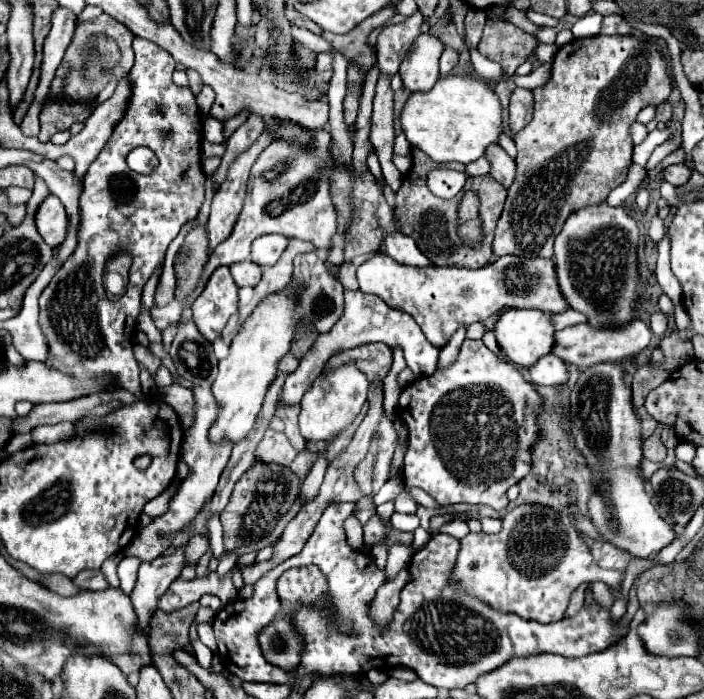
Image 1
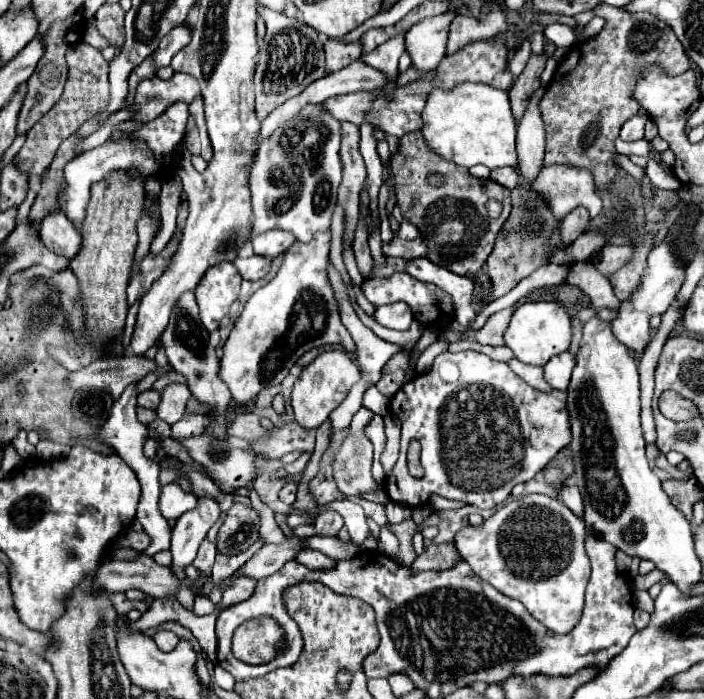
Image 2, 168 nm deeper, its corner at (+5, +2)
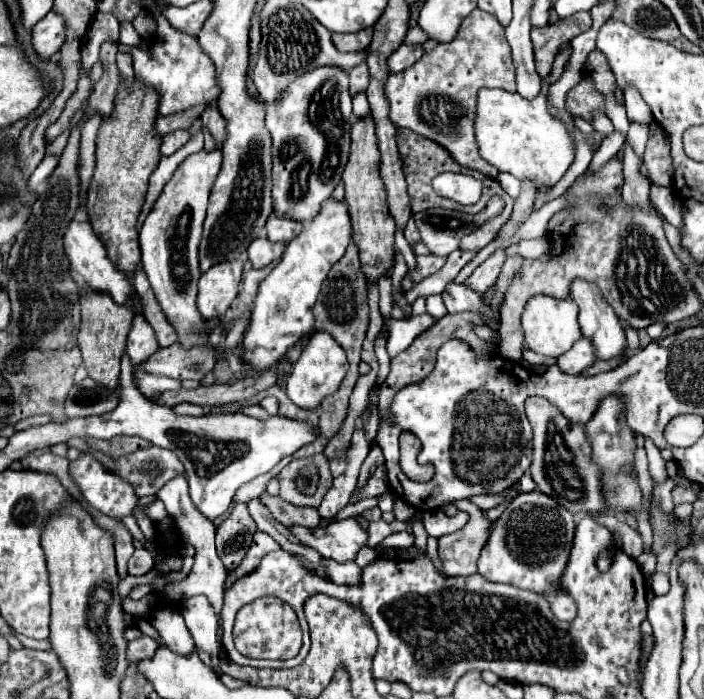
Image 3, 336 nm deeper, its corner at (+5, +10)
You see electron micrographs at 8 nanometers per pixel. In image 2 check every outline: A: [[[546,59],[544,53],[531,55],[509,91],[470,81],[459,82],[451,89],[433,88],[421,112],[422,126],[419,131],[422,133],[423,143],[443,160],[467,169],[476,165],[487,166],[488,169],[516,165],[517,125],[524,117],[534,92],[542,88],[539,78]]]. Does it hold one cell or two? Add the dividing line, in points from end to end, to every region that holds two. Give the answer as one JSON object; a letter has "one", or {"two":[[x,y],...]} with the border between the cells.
{"A":{"two":[[507,91],[511,113],[518,123]]}}

